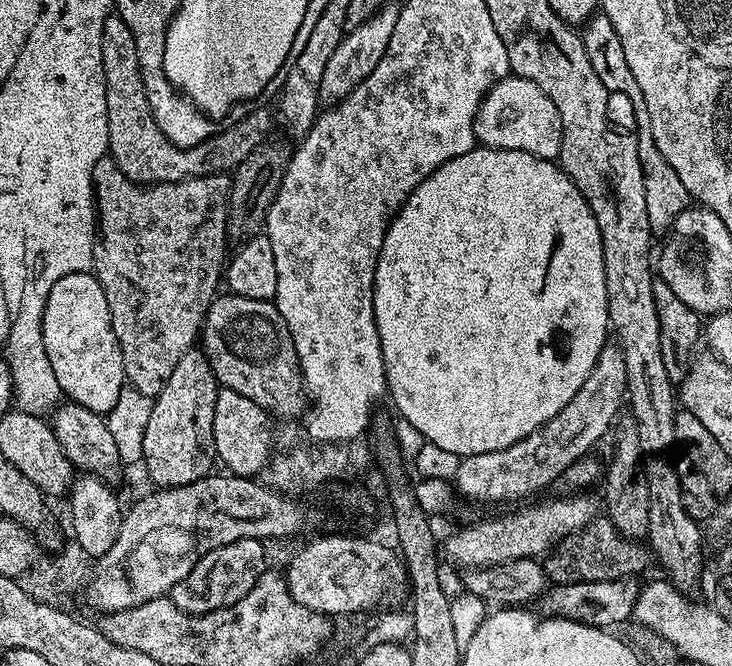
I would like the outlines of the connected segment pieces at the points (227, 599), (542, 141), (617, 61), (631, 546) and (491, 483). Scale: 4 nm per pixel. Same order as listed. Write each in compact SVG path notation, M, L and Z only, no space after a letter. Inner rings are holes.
M242 540L210 550L190 570L190 574L173 586L170 593L172 603L189 616L201 616L219 608L234 606L250 594L260 575L266 571L263 547L265 545L259 540Z
M507 75L497 80L480 101L474 122L476 139L485 148L522 150L543 160L559 161L562 150L562 118L554 110L554 102L521 76Z
M602 14L593 15L592 19L583 25L582 35L586 46L586 58L590 58L590 66L594 66L594 74L602 81L602 86L610 94L621 92L626 99L632 100L632 116L636 119L634 135L638 146L638 158L642 166L642 178L646 190L646 204L650 230L654 234L669 231L670 225L689 207L690 197L686 186L682 186L682 178L674 174L674 166L662 158L662 150L658 150L655 138L650 130L650 110L646 110L646 102L642 98L642 89L634 79L634 73L626 63L626 53L622 50L614 26L610 26L610 18ZM669 223L669 226L668 226Z
M602 514L593 519L587 527L564 536L552 551L543 557L542 563L545 577L552 584L577 584L639 577L639 572L647 566L648 560L650 561L649 549L643 543L622 535L607 515Z
M615 343L605 344L602 354L598 354L598 362L594 370L590 370L590 378L582 382L582 390L570 398L566 406L550 422L543 424L538 430L534 430L524 440L514 442L506 450L494 450L490 454L474 454L461 459L458 466L458 474L454 481L454 488L464 496L469 496L472 500L516 500L519 496L532 496L535 492L540 492L543 488L551 486L555 480L559 481L563 477L568 467L574 466L580 459L587 457L592 451L591 448L603 438L609 435L617 416L622 412L622 405L626 400L628 391L628 379L626 378L626 362L624 352Z

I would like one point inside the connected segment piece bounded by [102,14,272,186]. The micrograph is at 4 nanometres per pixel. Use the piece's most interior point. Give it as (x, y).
(143, 153)

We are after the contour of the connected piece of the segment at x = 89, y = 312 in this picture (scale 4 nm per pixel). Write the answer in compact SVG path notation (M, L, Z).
M91 271L66 274L66 278L58 278L58 282L54 282L44 307L42 342L46 346L46 358L50 358L50 370L54 370L54 378L58 378L61 393L87 410L108 413L118 400L120 391L126 387L124 363L110 318L110 306L106 306L106 294Z

